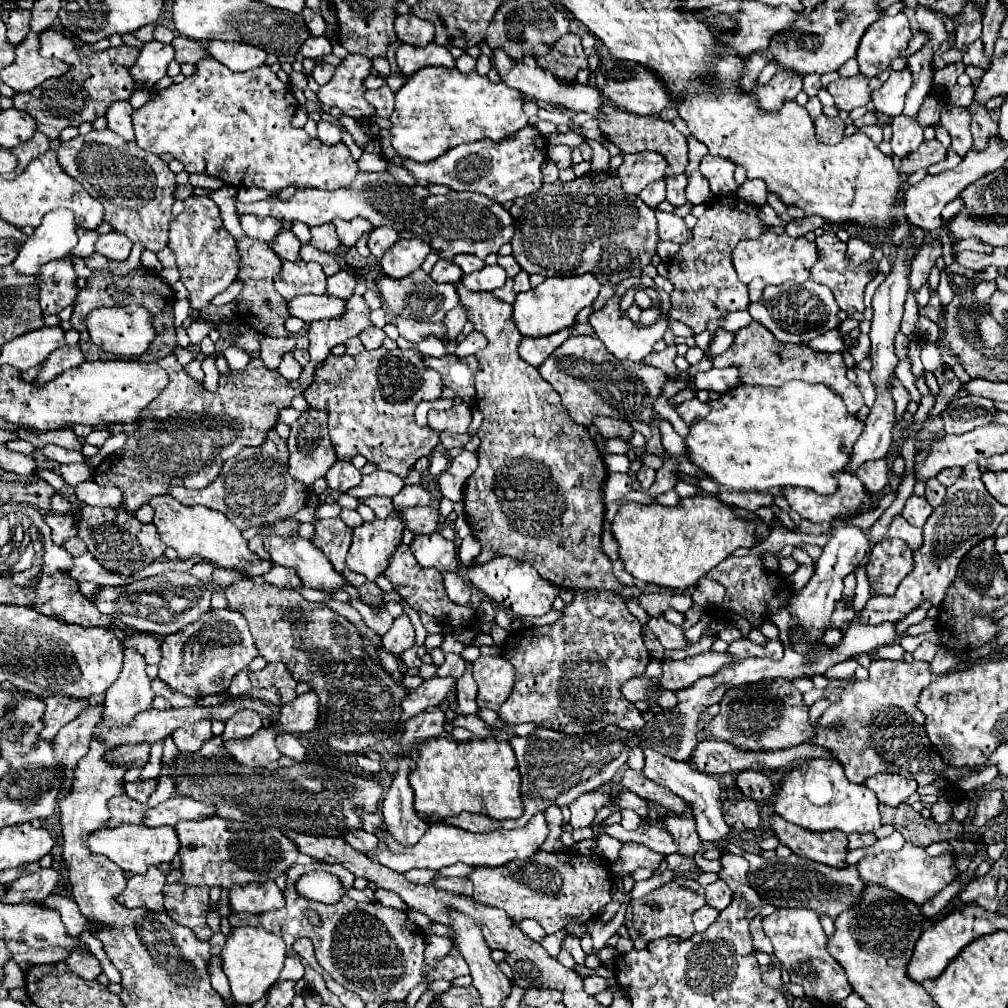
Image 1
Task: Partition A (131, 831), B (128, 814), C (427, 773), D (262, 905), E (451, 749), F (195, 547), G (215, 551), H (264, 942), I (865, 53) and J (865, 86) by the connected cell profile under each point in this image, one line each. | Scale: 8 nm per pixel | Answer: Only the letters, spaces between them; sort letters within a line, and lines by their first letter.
A
B
C E
D
F G
H
I
J

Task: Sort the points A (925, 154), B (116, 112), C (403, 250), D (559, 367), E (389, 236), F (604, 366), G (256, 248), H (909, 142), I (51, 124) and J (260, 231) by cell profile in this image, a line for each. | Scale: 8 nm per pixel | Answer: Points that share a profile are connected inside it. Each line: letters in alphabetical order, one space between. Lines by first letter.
A
B
C
D F
E
G
H
I
J

